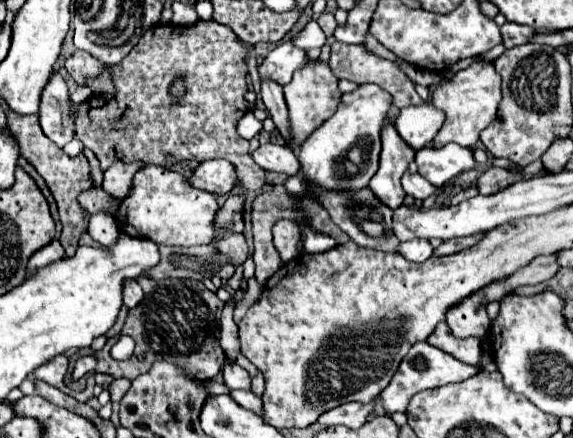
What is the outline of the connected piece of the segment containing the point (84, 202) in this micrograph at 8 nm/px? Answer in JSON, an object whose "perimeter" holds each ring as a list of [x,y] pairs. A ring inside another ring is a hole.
{"perimeter":[[[94,187],[86,193],[80,195],[80,205],[88,211],[88,213],[96,213],[98,209],[110,209],[110,213],[116,213],[116,205],[110,205],[110,197],[100,189],[100,187]]]}

